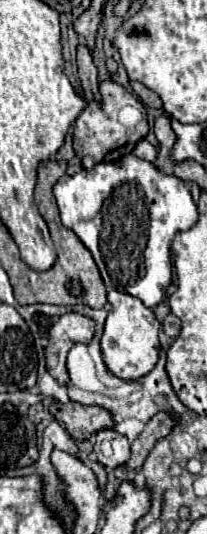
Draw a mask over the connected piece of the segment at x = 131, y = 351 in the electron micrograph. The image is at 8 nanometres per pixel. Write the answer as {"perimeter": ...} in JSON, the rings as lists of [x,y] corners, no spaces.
{"perimeter":[[[111,290],[107,298],[113,308],[107,316],[103,338],[101,338],[101,352],[103,352],[105,364],[115,376],[123,380],[137,380],[147,372],[151,372],[153,366],[157,364],[161,324],[155,318],[151,308],[147,308],[141,300],[137,300],[135,296],[129,296],[127,292]]]}

